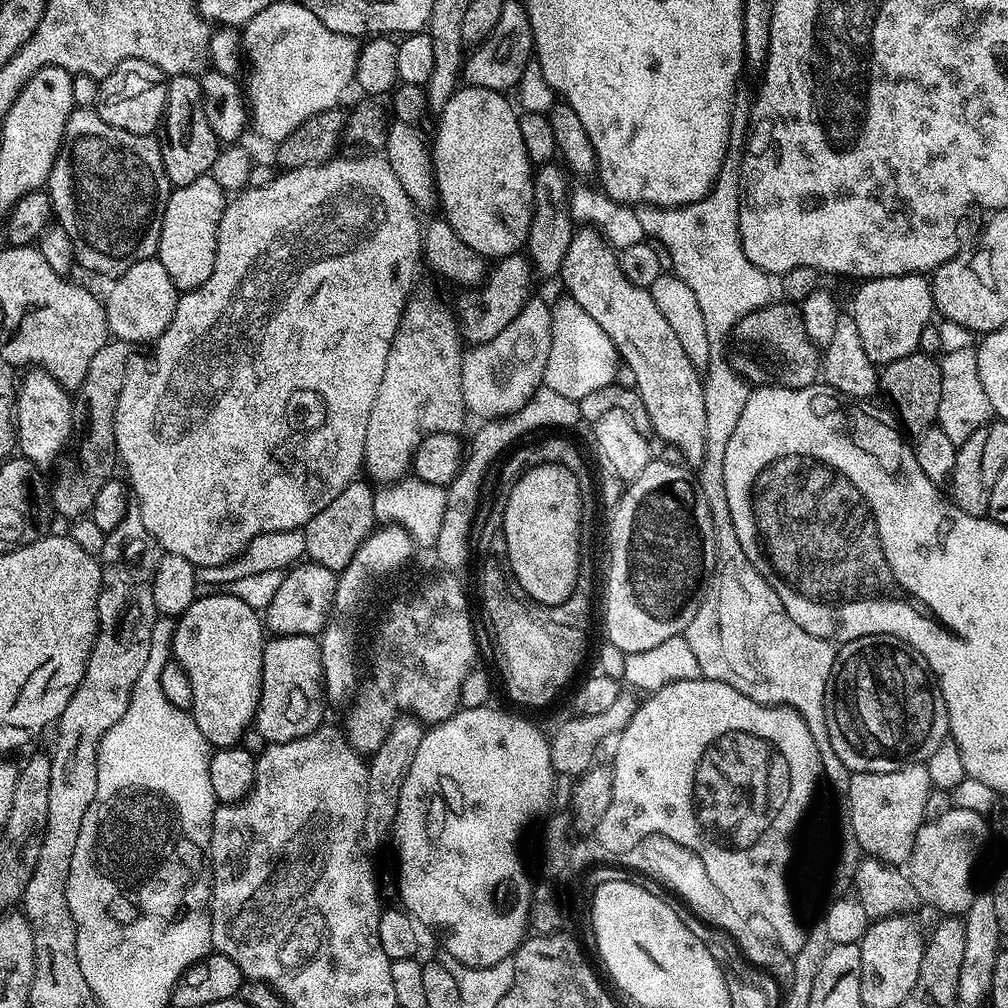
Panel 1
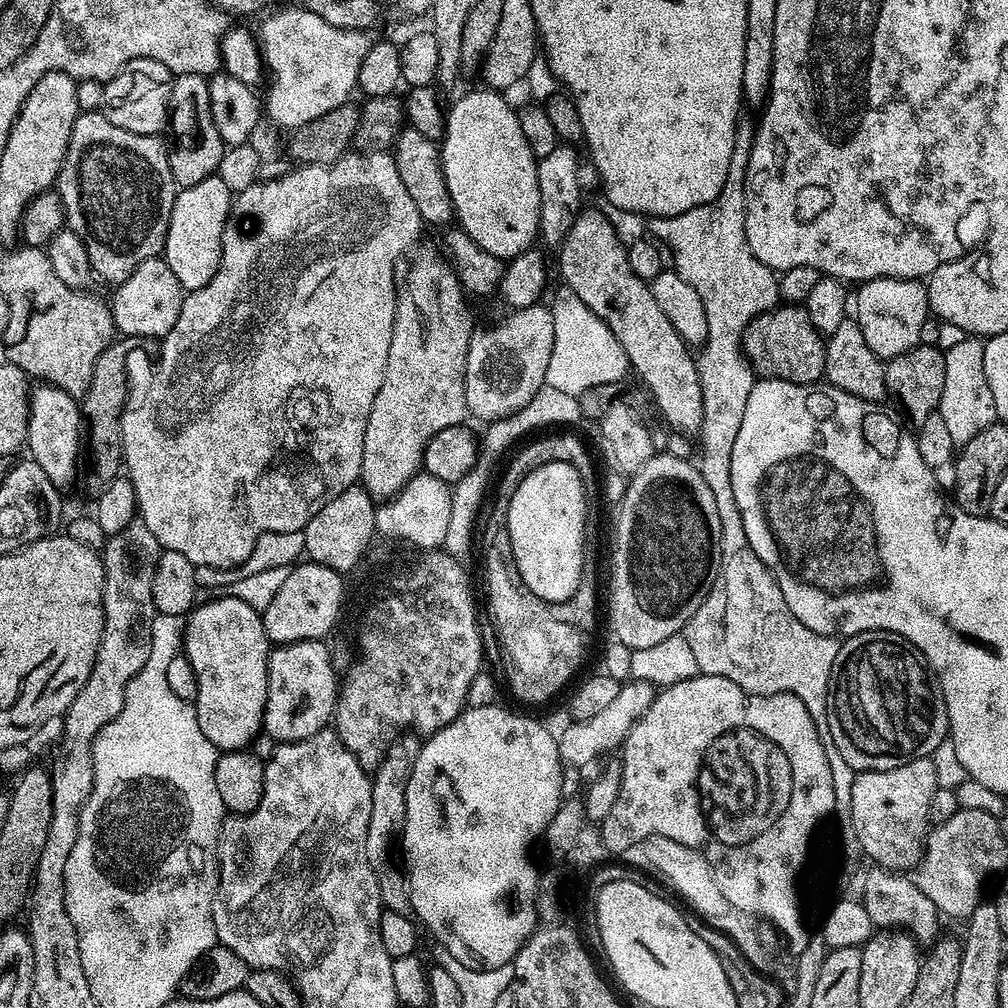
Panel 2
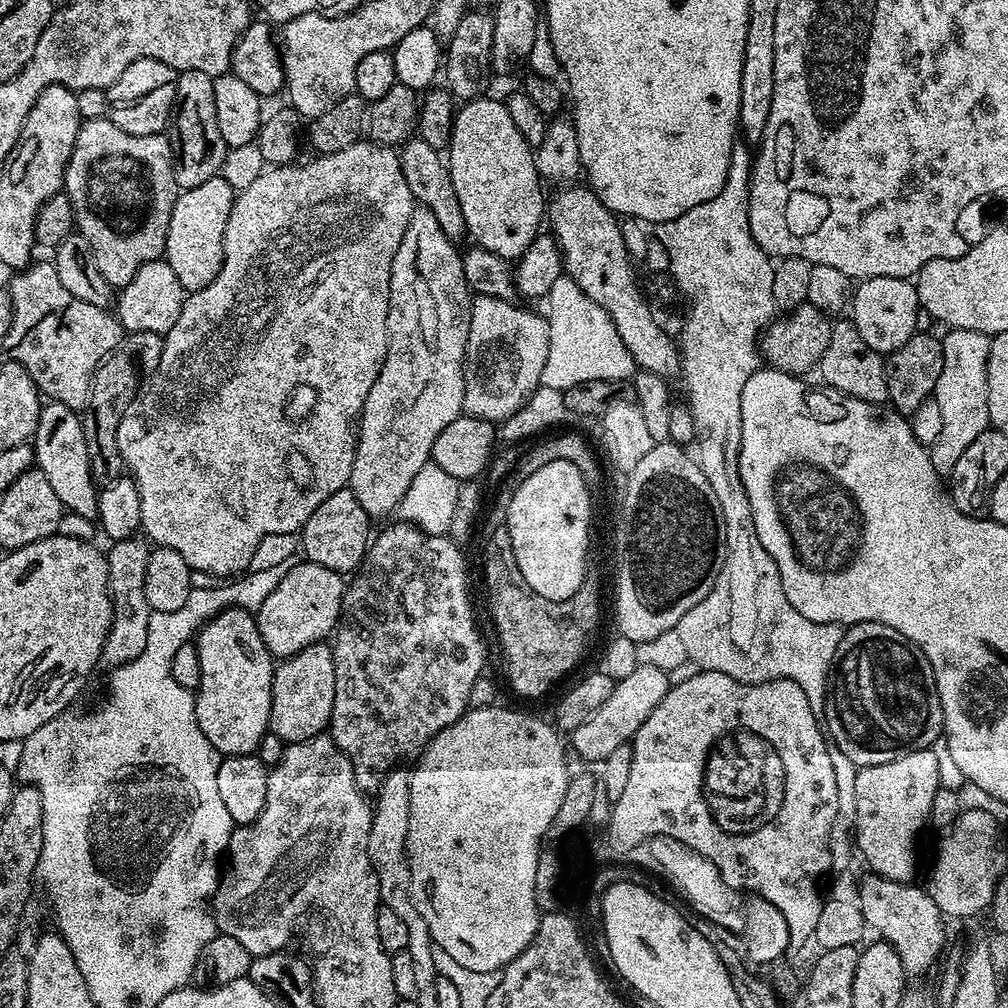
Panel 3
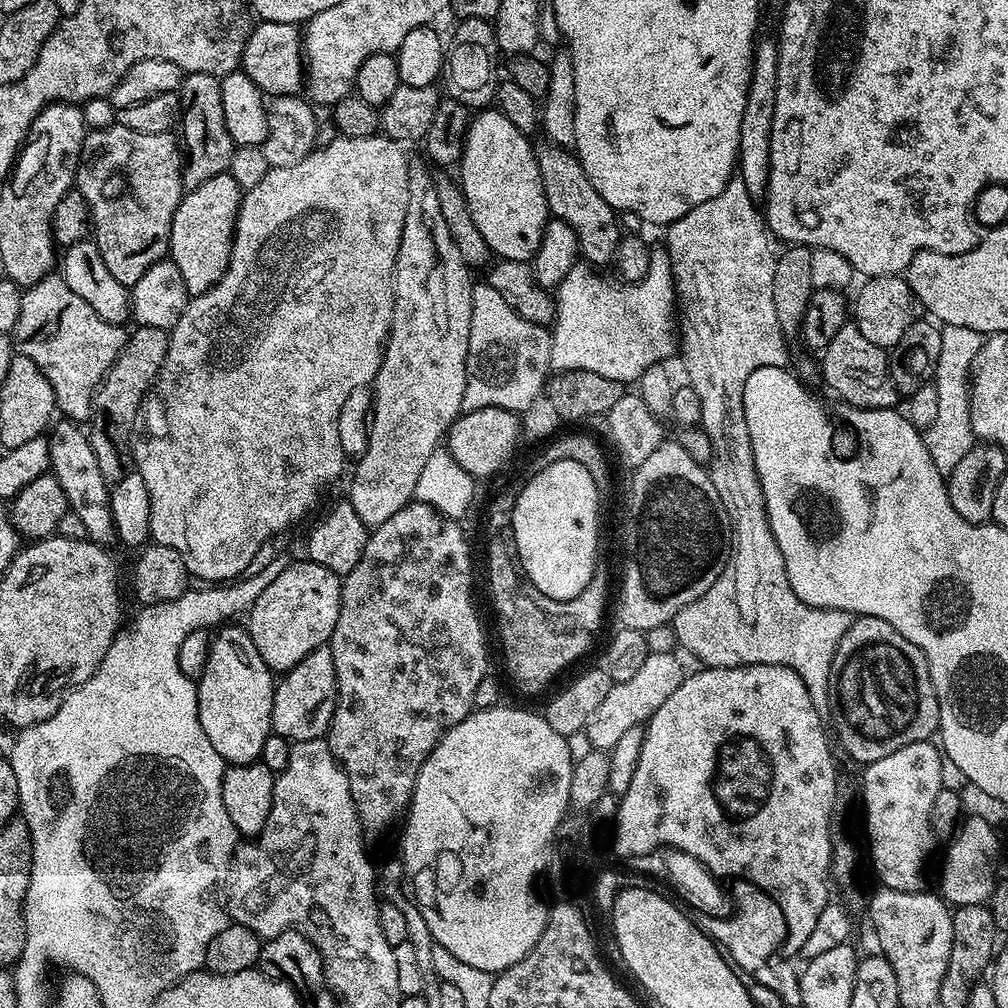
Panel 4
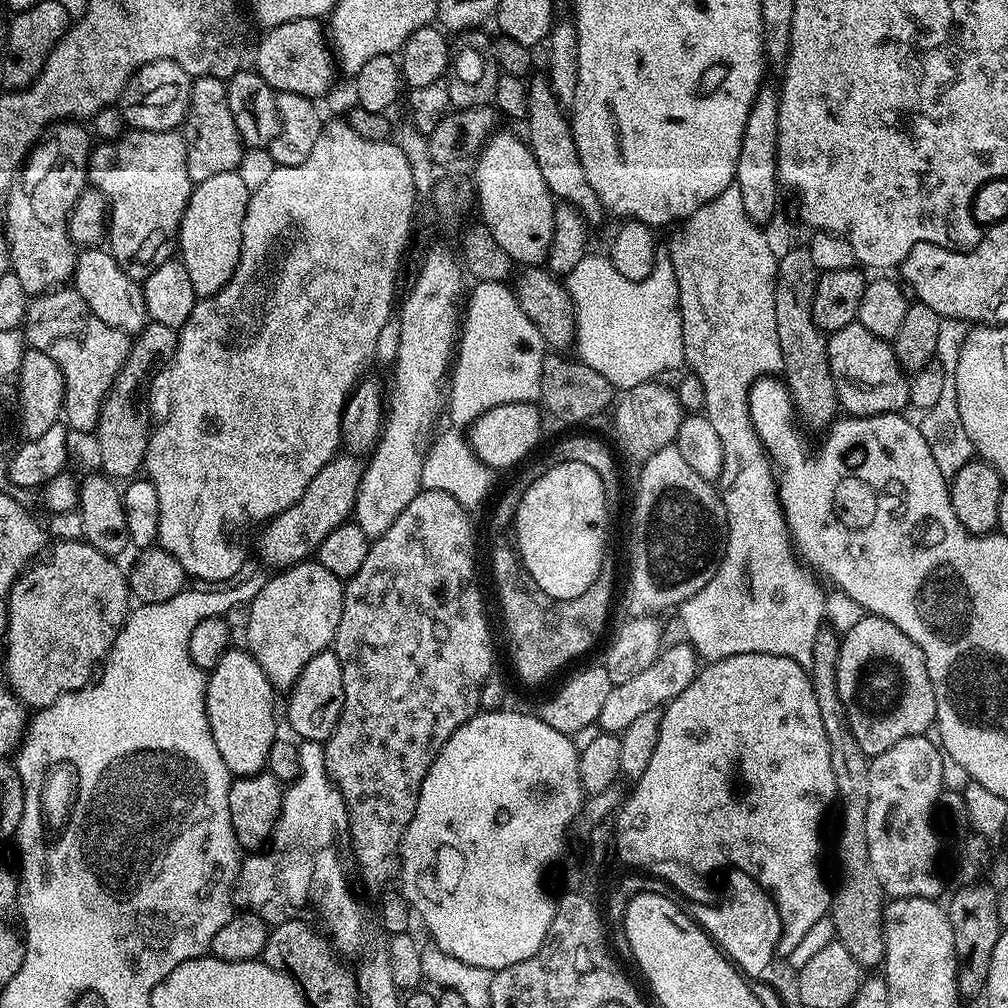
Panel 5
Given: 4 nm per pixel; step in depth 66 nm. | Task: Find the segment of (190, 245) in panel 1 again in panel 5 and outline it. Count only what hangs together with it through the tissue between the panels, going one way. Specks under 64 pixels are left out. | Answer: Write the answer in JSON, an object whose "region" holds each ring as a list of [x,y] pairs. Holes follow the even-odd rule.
{"region":[[[239,171],[214,174],[193,187],[180,223],[178,259],[190,273],[197,297],[213,296],[225,288],[240,261],[242,222],[246,218],[250,193]]]}

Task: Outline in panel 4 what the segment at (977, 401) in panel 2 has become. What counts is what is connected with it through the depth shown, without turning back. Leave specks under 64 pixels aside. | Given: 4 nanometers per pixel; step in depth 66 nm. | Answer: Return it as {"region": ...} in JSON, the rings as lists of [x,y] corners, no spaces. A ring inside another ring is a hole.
{"region":[[[943,325],[942,351],[938,353],[938,366],[934,383],[938,390],[938,415],[928,428],[923,429],[924,445],[930,454],[930,462],[945,474],[952,472],[966,454],[970,454],[974,437],[972,434],[972,397],[970,377],[976,356],[984,348],[985,333],[969,330],[966,326]]]}

